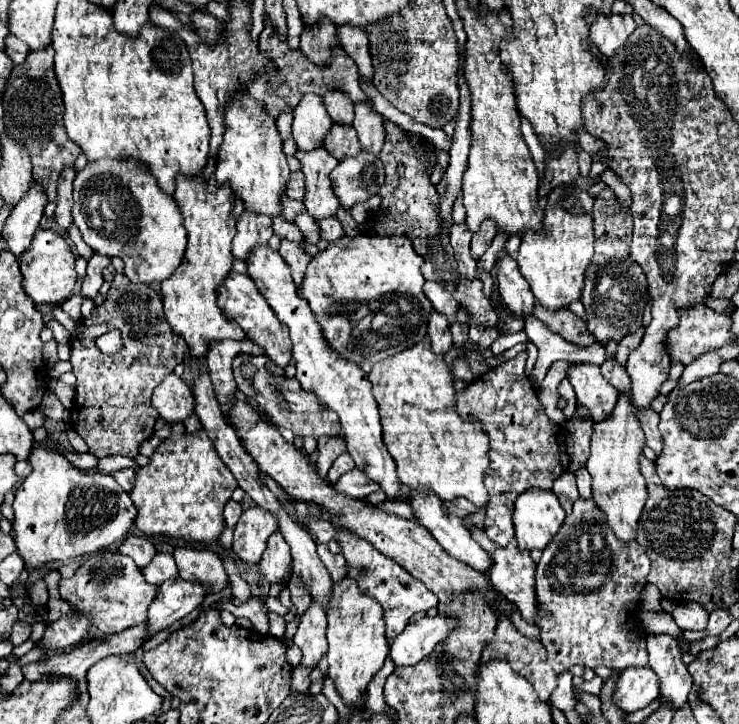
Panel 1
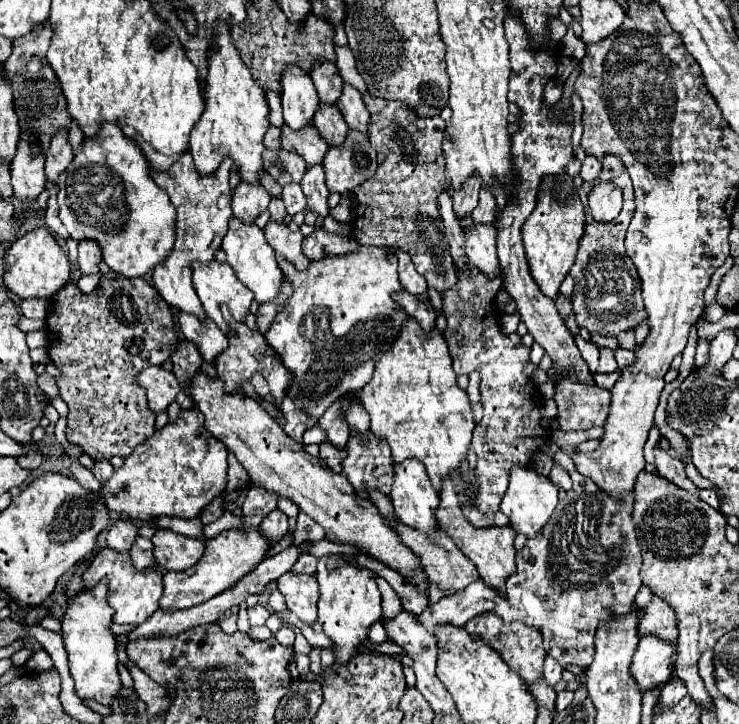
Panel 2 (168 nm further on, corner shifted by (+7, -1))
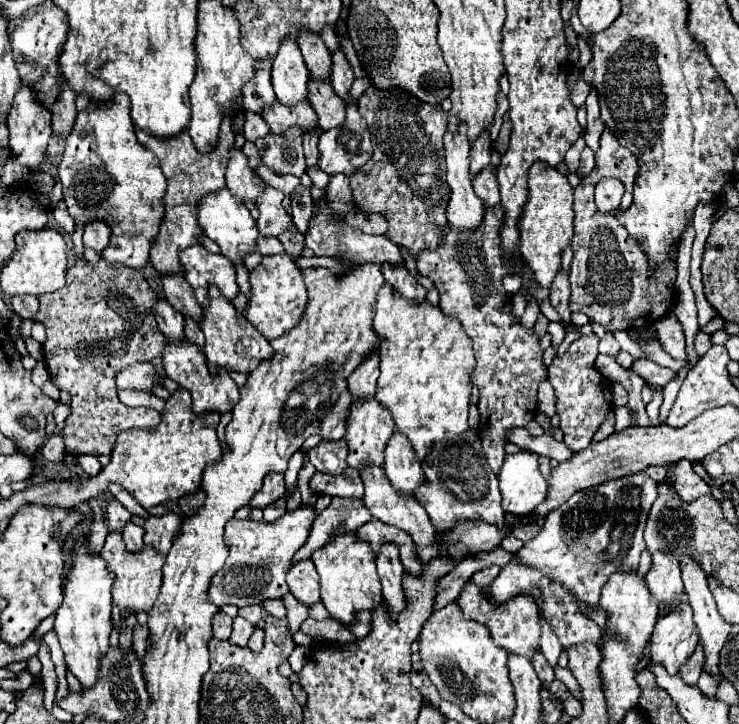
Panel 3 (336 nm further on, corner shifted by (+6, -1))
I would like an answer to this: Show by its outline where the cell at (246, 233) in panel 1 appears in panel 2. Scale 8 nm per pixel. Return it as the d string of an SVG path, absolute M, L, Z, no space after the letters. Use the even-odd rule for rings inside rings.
M240 180L240 184L232 190L232 212L242 222L254 222L254 218L268 208L270 194L264 186L252 186L250 182Z

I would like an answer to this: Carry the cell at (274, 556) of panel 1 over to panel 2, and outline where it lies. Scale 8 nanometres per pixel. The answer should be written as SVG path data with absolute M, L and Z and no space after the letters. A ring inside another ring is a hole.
M272 510L272 514L268 514L262 520L260 530L262 530L262 534L266 534L276 544L288 532L288 516L280 510Z

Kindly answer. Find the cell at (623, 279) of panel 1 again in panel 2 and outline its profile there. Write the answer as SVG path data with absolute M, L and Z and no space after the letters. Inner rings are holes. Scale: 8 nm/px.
M604 154L602 158L602 172L600 176L608 176L616 186L624 192L624 208L612 222L596 222L588 210L588 192L592 188L590 182L584 182L578 188L578 196L582 204L586 206L586 226L584 236L580 238L576 262L570 270L570 276L574 278L574 290L572 290L572 304L578 326L584 326L588 332L598 332L604 336L618 336L622 330L632 330L642 320L648 318L644 304L642 304L642 292L640 292L640 278L636 272L634 262L628 258L624 248L624 236L628 222L634 214L634 190L632 182L628 178L628 172L624 170L624 164L620 158L614 158L614 154Z

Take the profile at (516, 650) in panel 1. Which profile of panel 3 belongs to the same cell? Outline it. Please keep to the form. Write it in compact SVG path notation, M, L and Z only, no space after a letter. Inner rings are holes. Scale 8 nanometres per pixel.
M467 584L461 590L461 596L459 596L457 604L463 610L465 618L475 620L475 622L479 622L479 624L489 628L491 638L495 640L497 646L505 648L509 654L517 654L517 656L525 656L525 658L533 660L535 652L539 650L539 638L541 638L539 608L535 606L533 598L523 594L521 598L513 598L513 602L509 602L505 606L489 606L489 602L481 600L481 588L479 586Z

